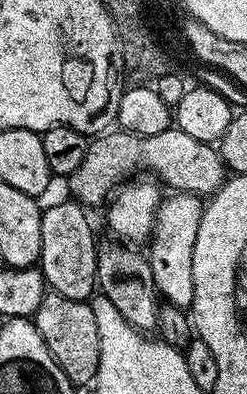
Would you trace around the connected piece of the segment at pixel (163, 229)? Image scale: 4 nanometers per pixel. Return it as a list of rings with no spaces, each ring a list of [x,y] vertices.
[[[173,192],[169,197],[162,199],[157,211],[157,222],[153,226],[151,243],[147,248],[147,259],[153,271],[153,281],[162,293],[169,292],[168,303],[184,310],[192,309],[195,298],[195,278],[191,270],[191,262],[195,262],[195,237],[199,235],[199,222],[203,211],[202,197],[193,196],[189,192]]]

